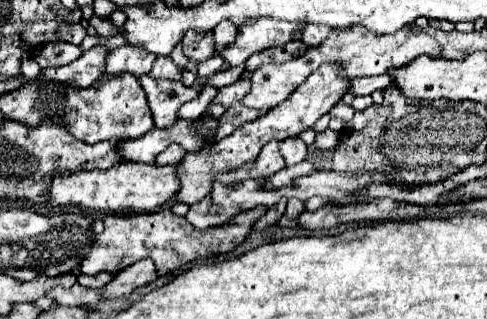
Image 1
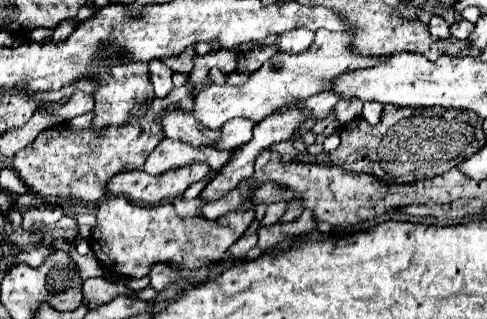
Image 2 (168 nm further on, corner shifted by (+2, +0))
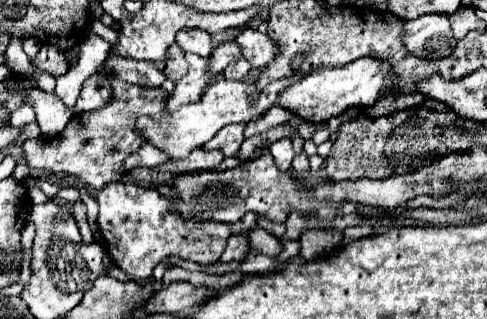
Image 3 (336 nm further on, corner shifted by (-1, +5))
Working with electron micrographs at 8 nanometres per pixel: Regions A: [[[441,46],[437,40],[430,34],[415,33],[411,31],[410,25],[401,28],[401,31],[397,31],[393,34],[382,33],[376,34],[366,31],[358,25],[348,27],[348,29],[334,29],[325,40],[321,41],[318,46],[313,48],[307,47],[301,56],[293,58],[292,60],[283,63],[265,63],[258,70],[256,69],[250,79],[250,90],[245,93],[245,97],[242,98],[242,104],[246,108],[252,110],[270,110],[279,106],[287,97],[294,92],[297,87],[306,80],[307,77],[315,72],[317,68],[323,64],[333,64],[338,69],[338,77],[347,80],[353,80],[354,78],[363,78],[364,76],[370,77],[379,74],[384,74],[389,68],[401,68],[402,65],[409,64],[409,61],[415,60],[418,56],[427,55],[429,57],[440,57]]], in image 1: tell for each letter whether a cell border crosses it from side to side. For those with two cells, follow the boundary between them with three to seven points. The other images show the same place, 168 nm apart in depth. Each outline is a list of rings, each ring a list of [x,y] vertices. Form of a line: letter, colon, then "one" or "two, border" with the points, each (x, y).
A: one

